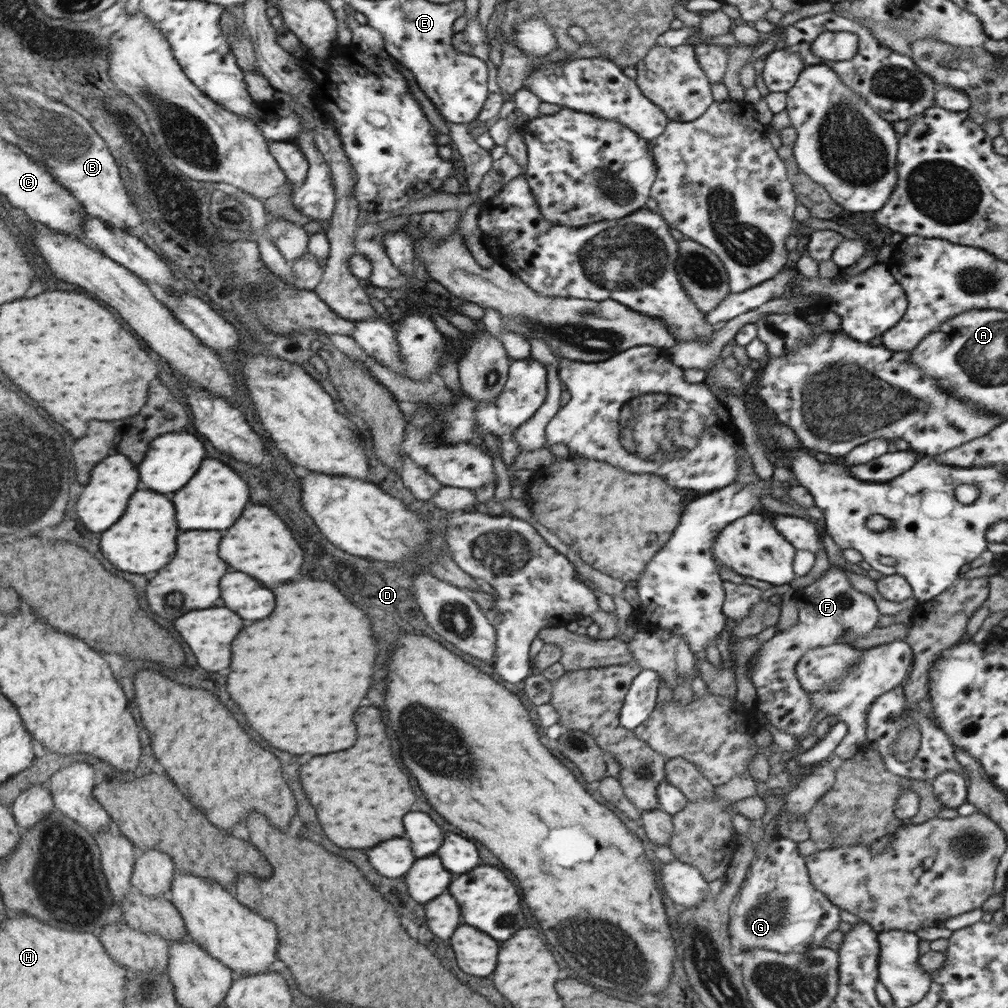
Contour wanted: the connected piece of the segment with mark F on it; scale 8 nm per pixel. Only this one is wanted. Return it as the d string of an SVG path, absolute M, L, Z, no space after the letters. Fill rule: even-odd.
M829 565L829 568L819 578L804 586L796 596L797 623L783 631L777 631L771 639L759 646L757 661L751 667L749 678L755 688L755 701L752 710L763 712L771 726L784 730L797 745L800 740L811 733L811 729L818 720L815 718L816 710L813 709L816 704L813 704L812 698L810 698L808 692L805 692L801 682L796 677L797 664L809 650L820 649L823 646L837 643L841 644L839 638L842 636L850 635L861 638L870 634L877 624L879 612L875 603L873 603L873 599L865 593L853 590L849 580L847 580L847 574L842 569L835 568L835 565Z

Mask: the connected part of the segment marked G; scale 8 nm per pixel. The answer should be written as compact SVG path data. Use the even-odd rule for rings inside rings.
M775 835L767 848L755 855L748 874L729 911L728 932L734 949L752 951L766 948L781 954L802 953L813 946L821 947L821 939L837 928L841 910L812 885L805 857L799 853L795 840Z

